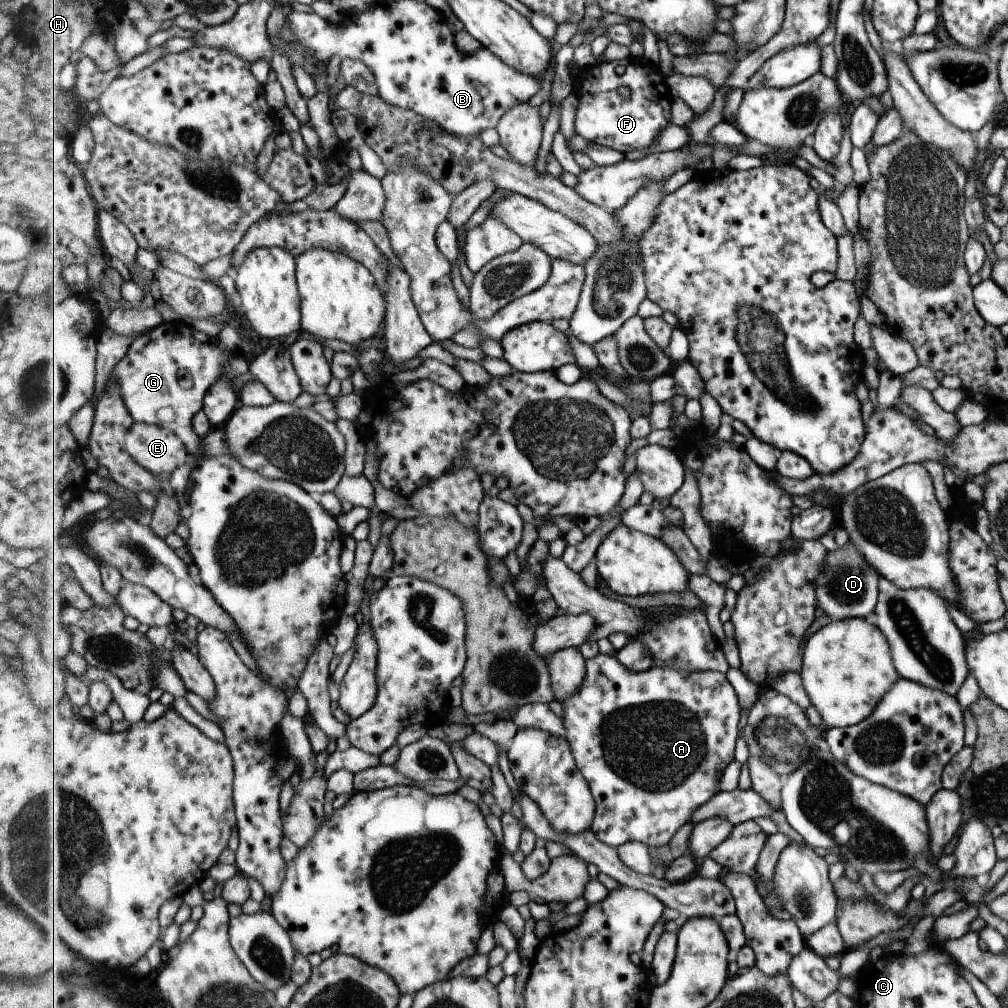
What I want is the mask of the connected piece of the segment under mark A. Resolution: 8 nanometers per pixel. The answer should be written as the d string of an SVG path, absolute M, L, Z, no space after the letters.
M598 654L592 659L587 659L587 678L583 682L583 688L577 690L571 698L565 698L562 705L564 711L565 728L567 728L567 739L574 751L579 770L582 770L583 776L590 783L591 792L597 806L597 814L591 830L597 835L597 839L614 848L620 847L628 842L638 842L651 846L665 846L673 840L677 831L691 822L695 810L706 805L719 790L719 781L723 778L724 770L735 761L735 744L741 736L741 702L730 678L717 671L689 672L689 670L675 670L669 666L663 668L651 668L647 672L631 672L619 662L616 654L613 656L603 656Z

